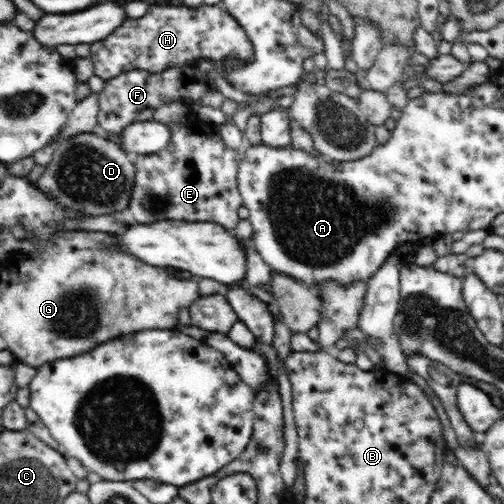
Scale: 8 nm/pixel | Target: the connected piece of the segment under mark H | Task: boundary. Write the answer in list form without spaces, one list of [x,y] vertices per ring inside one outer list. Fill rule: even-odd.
[[[150,3],[144,16],[125,20],[112,34],[91,43],[89,54],[93,74],[104,81],[136,68],[158,74],[166,68],[184,66],[194,58],[210,58],[217,62],[227,56],[247,60],[253,56],[253,44],[240,23],[222,6],[203,4],[192,8],[176,3]]]

